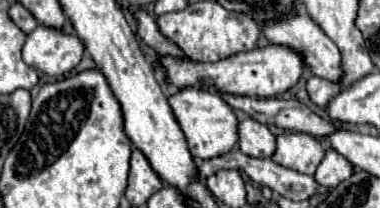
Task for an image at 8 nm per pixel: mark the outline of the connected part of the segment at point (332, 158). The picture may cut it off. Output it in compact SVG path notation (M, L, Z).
M329 150L315 172L315 180L325 188L335 188L343 180L351 178L351 174L353 174L353 166L349 166L349 160L341 158L337 150Z

